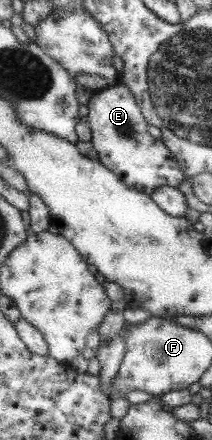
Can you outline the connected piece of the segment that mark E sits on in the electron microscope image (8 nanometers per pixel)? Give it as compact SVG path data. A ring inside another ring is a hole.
M124 85L106 86L93 92L87 102L87 109L86 122L91 130L90 141L97 155L97 162L115 174L128 188L151 195L160 186L177 188L183 181L184 175L178 163L174 162L172 154L160 139L152 137L146 131L147 122L132 93Z

